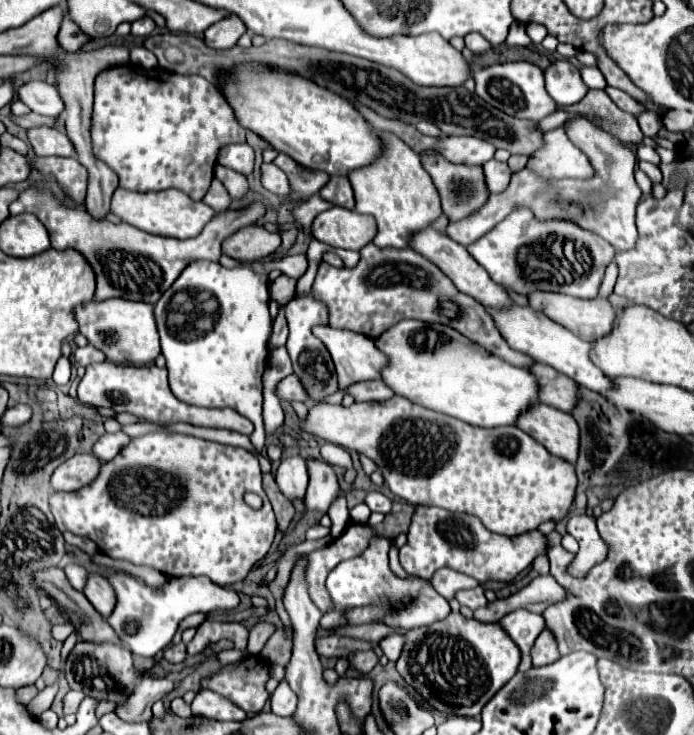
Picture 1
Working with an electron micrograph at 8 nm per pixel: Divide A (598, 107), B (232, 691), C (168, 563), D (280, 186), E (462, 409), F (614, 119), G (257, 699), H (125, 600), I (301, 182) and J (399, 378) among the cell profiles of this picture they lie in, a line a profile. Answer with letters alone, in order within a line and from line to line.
A F
B G
C
D
E J
H
I

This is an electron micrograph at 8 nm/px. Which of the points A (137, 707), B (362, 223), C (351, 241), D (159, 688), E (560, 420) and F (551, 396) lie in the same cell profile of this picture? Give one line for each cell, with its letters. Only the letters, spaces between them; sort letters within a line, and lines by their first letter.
A D
B C
E
F

